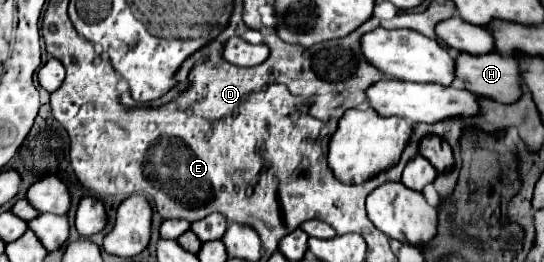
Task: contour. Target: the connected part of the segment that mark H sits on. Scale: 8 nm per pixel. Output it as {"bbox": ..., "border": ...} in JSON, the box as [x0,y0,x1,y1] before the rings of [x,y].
{"bbox":[451,52,521,102],"border":[[[457,52],[455,56],[455,79],[451,86],[457,90],[471,90],[479,96],[489,96],[497,102],[515,102],[521,96],[521,76],[515,66],[513,56],[503,56],[499,52],[489,54],[469,54],[469,52]]]}

